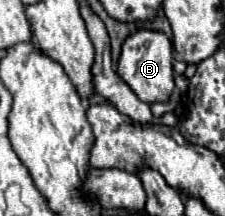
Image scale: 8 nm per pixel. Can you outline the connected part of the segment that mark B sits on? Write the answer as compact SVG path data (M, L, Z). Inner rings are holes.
M137 29L131 33L121 47L121 57L117 63L117 75L135 91L135 95L145 103L167 101L175 83L173 83L173 53L171 41L163 31Z

